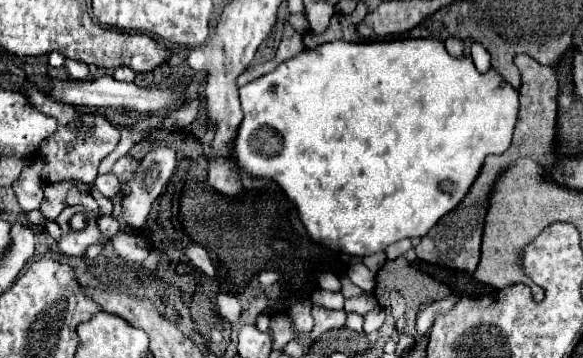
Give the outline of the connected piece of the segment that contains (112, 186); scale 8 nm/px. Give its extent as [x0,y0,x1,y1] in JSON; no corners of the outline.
[94,173,120,197]

